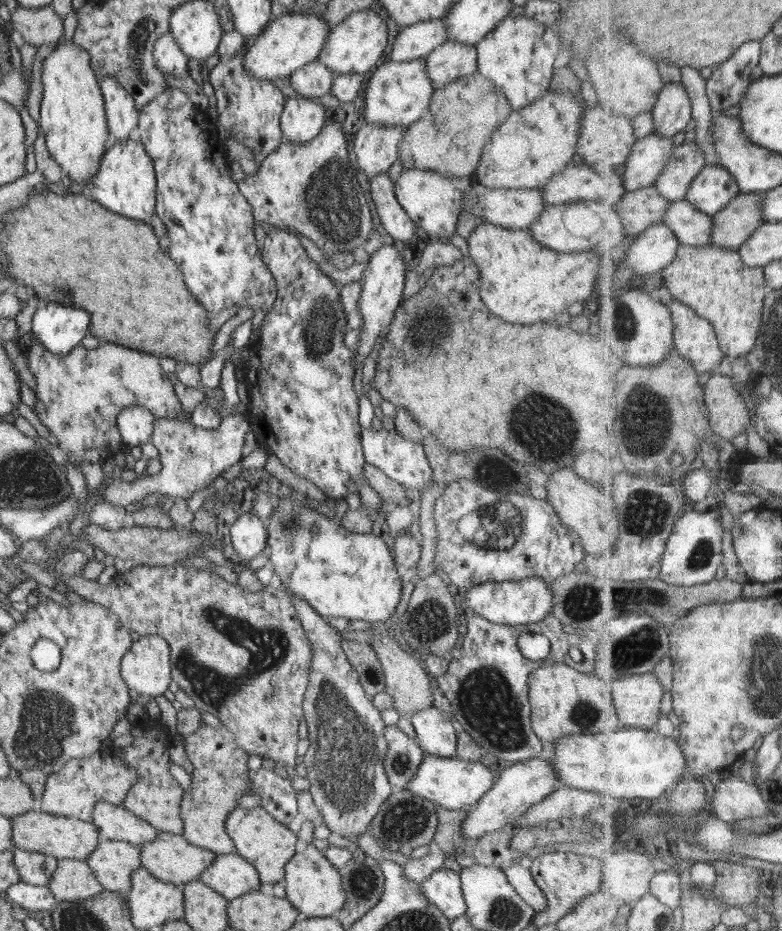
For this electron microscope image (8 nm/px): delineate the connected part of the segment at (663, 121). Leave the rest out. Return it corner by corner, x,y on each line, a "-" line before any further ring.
684,82
670,83
662,91
658,105
655,107
657,134
664,137
674,137
695,120
695,102
691,92
687,91

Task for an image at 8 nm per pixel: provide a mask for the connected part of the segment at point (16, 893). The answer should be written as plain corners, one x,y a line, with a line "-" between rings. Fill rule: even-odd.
18,881
6,890
6,894
22,908
37,913
53,909
58,904
48,886
36,886

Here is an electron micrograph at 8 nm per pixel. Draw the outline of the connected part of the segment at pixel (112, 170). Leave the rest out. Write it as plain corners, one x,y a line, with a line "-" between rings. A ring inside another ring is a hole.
134,140
116,143
100,160
100,168
84,188
97,204
125,218
150,224
156,211
157,178
153,160
145,152
142,142

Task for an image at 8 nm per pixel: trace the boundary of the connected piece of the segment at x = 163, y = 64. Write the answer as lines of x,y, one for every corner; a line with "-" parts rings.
166,32
156,40
153,48
153,57
156,67
163,74
184,79
188,70
189,58
180,50
174,36

